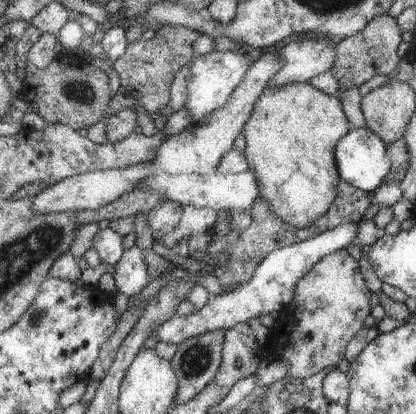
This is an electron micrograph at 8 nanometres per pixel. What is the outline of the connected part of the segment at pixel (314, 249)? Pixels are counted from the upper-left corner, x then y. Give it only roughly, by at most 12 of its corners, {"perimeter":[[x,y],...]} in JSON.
{"perimeter":[[358,223],[271,252],[230,293],[154,327],[178,345],[280,312],[322,257],[345,251]]}

